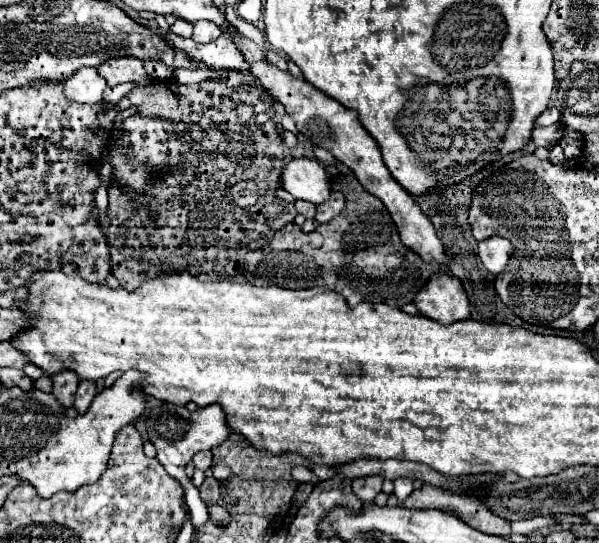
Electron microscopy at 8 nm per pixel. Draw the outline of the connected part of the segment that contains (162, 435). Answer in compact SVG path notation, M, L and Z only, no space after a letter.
M161 405L161 407L147 409L145 417L147 417L147 435L149 435L149 441L157 449L157 461L165 467L165 471L171 477L181 481L181 485L185 489L185 495L187 495L187 505L189 505L189 513L191 513L191 519L193 519L193 527L201 527L209 519L207 505L201 501L199 489L195 489L189 483L189 479L185 475L185 465L193 459L193 455L197 451L213 449L215 445L221 445L227 439L227 435L231 431L227 429L227 421L225 421L223 409L219 409L219 405L209 405L209 407L203 407L203 409L197 409L197 411L189 413L185 407Z

